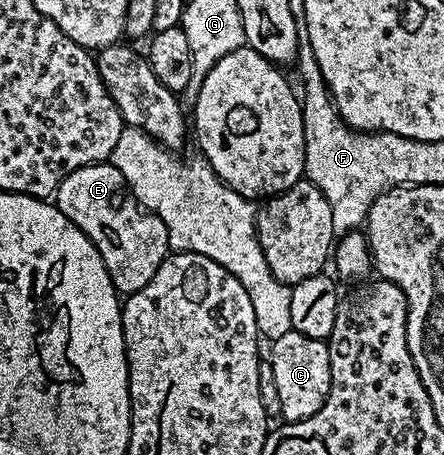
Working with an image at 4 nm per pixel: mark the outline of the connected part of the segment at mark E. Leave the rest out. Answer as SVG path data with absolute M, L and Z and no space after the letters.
M111 162L88 164L67 174L67 178L63 178L57 187L55 203L67 219L87 234L95 250L99 250L118 293L143 290L143 286L151 282L155 270L159 270L166 256L170 255L167 226L138 204L125 185L123 174L119 174Z

